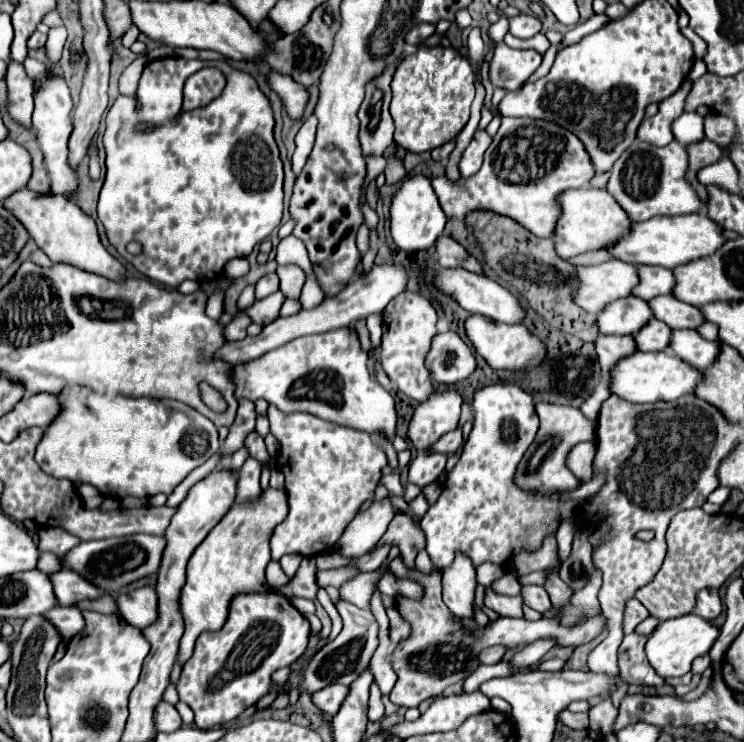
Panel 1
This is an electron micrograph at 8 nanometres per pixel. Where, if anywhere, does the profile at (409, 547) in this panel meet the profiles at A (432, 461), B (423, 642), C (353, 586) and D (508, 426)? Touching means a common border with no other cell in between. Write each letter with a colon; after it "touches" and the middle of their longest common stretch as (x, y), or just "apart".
A: apart
B: touches (405, 562)
C: apart
D: touches (423, 535)

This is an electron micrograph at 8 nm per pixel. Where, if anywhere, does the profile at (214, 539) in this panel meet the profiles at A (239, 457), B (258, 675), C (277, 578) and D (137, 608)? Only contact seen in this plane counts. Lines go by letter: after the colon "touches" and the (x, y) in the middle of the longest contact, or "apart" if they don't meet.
A: apart
B: touches (225, 620)
C: touches (265, 575)
D: apart

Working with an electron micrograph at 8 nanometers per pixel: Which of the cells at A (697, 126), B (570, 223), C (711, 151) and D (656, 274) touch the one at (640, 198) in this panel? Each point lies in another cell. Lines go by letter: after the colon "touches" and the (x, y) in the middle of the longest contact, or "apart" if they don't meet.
A: touches (679, 142)
B: touches (619, 204)
C: touches (691, 181)
D: apart

